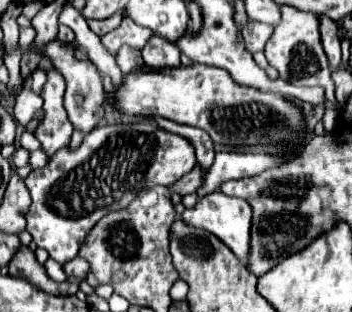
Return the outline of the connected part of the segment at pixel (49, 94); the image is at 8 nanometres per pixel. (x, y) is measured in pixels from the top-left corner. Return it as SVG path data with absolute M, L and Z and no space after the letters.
M51 70L41 92L41 98L45 100L45 118L35 130L35 136L41 142L41 148L47 152L47 156L53 156L59 148L65 148L71 142L71 122L63 108L63 92L65 80L61 80L59 72Z

